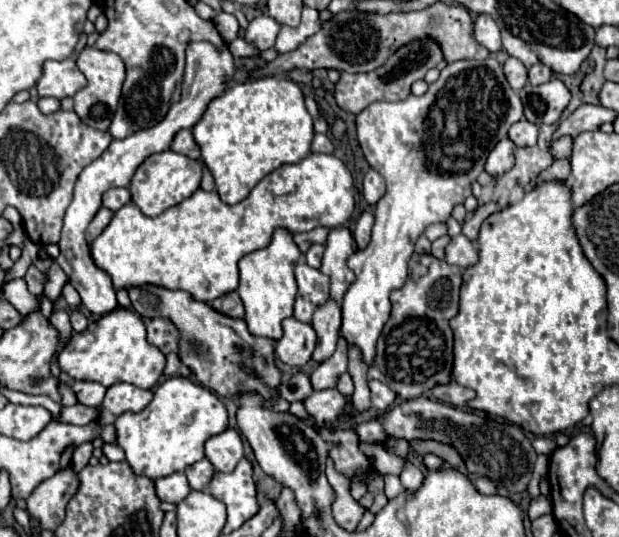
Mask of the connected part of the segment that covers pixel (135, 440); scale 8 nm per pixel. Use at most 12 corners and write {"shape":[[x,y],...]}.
{"shape":[[170,377],[140,413],[118,445],[154,481],[204,457],[228,429],[224,403]]}

